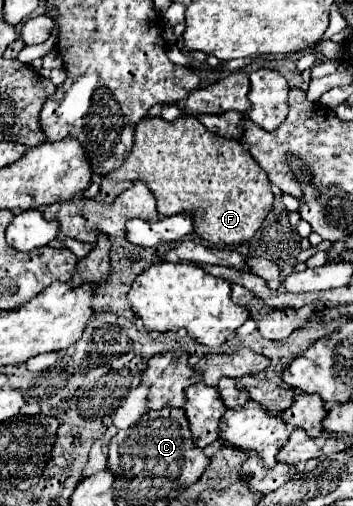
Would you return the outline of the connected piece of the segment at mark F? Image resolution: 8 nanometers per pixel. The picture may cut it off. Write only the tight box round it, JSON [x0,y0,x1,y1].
[99,116,273,246]

